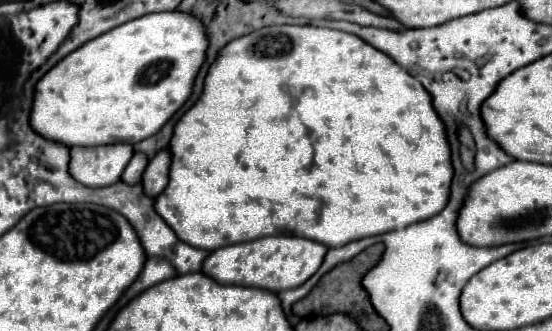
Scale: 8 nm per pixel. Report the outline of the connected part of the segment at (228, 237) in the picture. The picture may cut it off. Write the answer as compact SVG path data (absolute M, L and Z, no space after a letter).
M265 26L225 44L207 70L199 100L175 124L173 136L169 140L169 152L169 186L161 196L155 198L157 214L175 230L179 240L207 252L279 232L291 232L293 236L303 236L325 244L327 248L335 248L359 238L407 228L409 224L433 218L437 212L441 212L441 208L445 208L445 200L449 200L449 184L453 178L445 126L435 114L431 96L425 92L425 88L421 88L421 82L413 80L413 76L409 76L399 64L395 64L383 52L377 52L377 48L371 44L365 44L359 36L319 26Z

